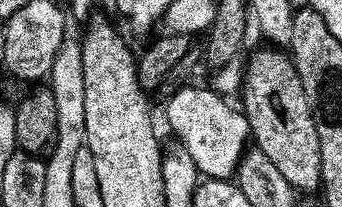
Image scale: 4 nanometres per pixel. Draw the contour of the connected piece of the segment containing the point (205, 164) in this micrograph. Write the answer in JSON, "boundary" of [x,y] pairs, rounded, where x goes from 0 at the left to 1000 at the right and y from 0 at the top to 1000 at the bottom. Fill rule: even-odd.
{"boundary":[[[573,411],[532,415],[488,478],[482,512],[491,599],[594,855],[670,870],[687,845],[702,773],[722,729],[734,671],[728,589],[711,536],[684,531],[640,444]]]}

